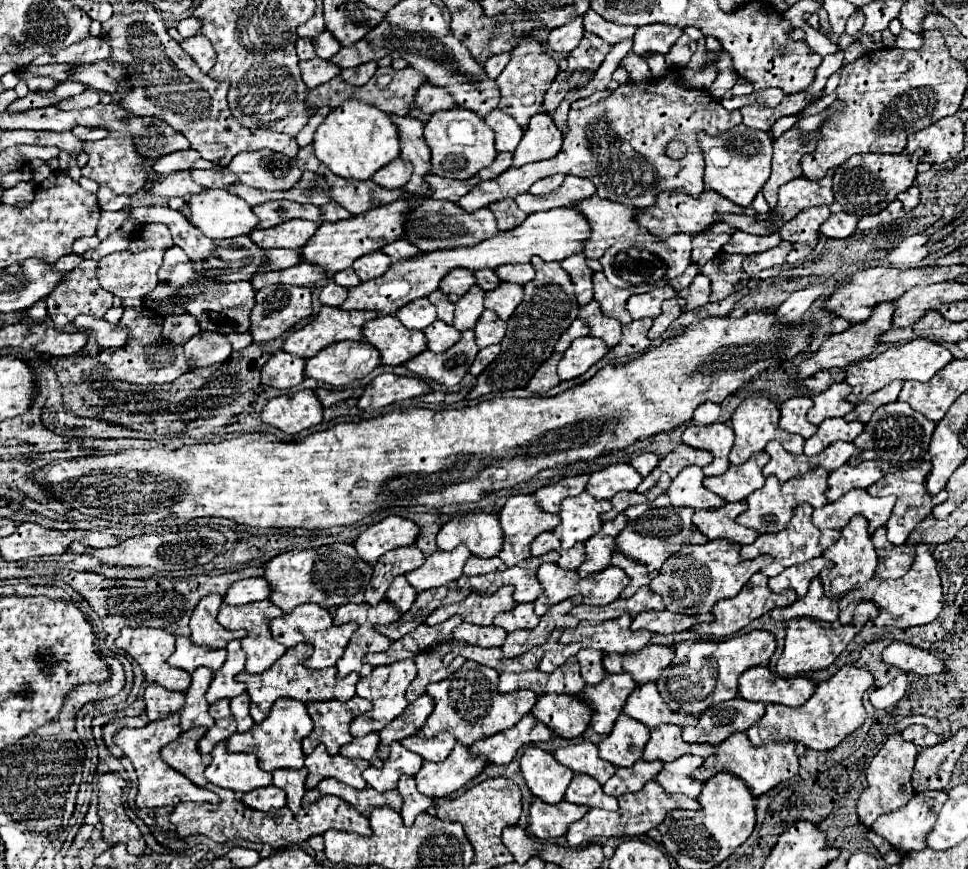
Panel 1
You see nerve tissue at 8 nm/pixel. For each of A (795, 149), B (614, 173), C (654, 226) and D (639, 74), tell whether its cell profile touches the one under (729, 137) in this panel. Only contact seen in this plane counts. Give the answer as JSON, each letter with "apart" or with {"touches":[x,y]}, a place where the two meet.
{"A":{"touches":[771,165]},"B":{"touches":[701,150]},"C":{"touches":[727,198]},"D":"apart"}

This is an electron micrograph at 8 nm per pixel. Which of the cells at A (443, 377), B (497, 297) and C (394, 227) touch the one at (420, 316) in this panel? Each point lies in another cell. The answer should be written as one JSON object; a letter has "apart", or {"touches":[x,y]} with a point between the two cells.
{"A":"apart","B":"apart","C":"apart"}

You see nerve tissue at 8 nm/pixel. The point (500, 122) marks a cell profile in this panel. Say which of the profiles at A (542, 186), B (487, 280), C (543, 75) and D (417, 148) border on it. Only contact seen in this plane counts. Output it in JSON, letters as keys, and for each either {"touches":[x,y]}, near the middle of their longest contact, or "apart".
{"A":"apart","B":"apart","C":{"touches":[511,117]},"D":"apart"}

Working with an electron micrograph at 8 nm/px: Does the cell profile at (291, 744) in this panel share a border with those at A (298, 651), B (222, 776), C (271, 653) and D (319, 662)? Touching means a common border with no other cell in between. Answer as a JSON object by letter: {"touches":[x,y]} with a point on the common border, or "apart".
{"A":{"touches":[276,700]},"B":{"touches":[247,753]},"C":"apart","D":"apart"}

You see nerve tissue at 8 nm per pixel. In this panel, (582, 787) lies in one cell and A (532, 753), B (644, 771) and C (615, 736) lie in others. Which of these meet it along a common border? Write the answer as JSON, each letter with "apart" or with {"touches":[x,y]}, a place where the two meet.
{"A":{"touches":[567,786]},"B":{"touches":[608,794]},"C":"apart"}

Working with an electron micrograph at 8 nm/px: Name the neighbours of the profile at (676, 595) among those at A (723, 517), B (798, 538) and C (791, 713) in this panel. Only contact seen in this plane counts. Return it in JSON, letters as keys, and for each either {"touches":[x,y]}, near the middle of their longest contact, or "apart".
{"A":{"touches":[725,540]},"B":{"touches":[755,556]},"C":"apart"}

